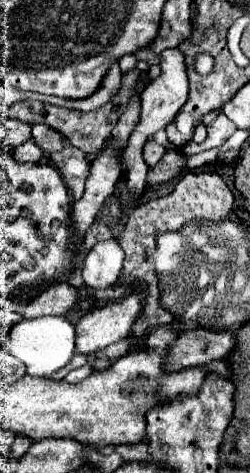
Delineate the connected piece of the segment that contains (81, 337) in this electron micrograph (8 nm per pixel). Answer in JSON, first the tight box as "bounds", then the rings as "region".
{"bounds":[76,289,144,355],"region":[[[134,289],[132,295],[122,297],[118,303],[104,305],[102,309],[88,311],[76,325],[76,353],[92,355],[126,335],[142,311],[144,293],[142,289]]]}

